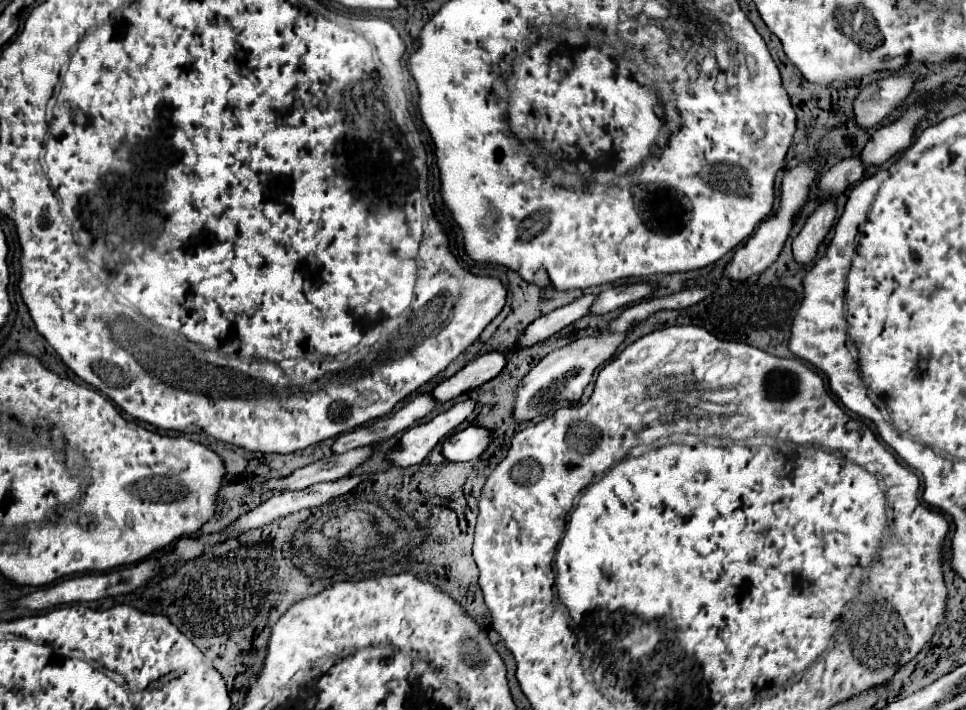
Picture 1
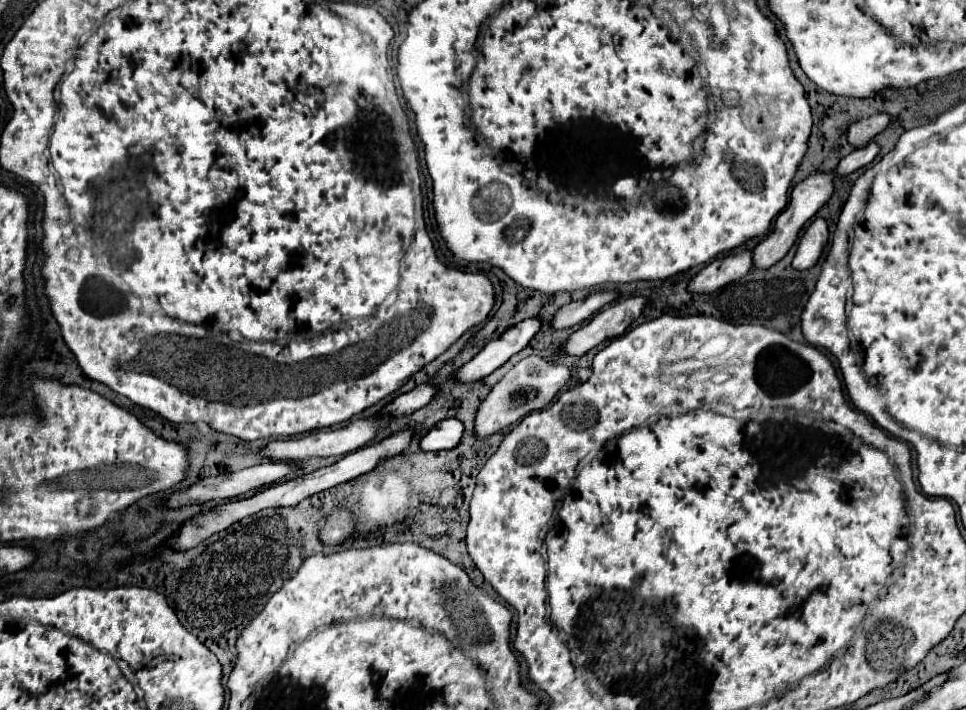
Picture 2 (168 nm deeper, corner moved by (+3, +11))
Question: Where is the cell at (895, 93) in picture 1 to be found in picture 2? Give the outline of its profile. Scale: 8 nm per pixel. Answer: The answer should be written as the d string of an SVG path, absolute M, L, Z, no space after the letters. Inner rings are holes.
M883 111L883 113L875 113L875 115L867 117L867 119L859 119L859 121L851 123L851 125L849 125L849 133L847 133L849 143L851 143L853 147L863 147L863 145L867 145L869 141L873 141L873 137L875 137L877 133L881 133L881 131L887 127L889 119L891 119L891 115Z

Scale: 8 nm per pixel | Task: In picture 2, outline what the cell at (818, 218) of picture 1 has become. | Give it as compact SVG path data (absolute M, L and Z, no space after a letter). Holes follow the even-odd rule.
M815 217L813 223L805 229L803 237L799 239L797 253L793 257L793 267L799 271L813 267L819 261L823 247L827 245L827 239L829 239L827 221L823 217Z

